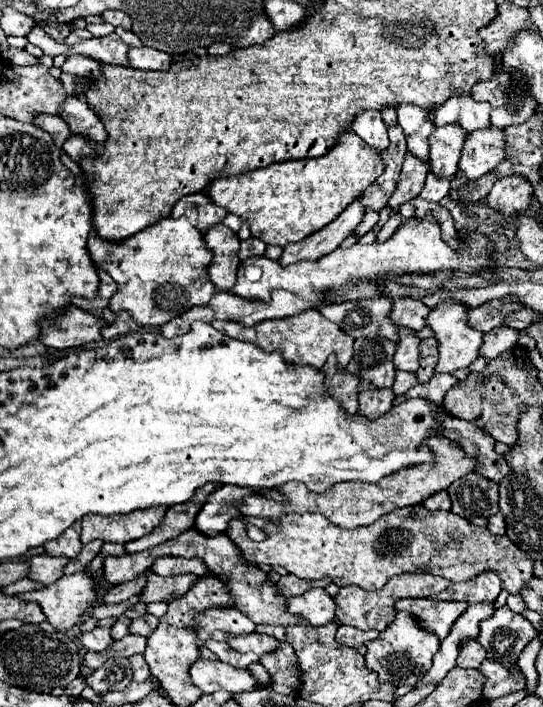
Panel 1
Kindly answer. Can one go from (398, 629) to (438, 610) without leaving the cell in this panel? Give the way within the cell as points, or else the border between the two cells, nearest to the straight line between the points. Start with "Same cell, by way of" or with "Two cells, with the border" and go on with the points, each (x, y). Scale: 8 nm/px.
Two cells, with the border (398, 612), (411, 613), (420, 621), (420, 625), (423, 625), (424, 629), (435, 633), (436, 637), (439, 637), (440, 640)

